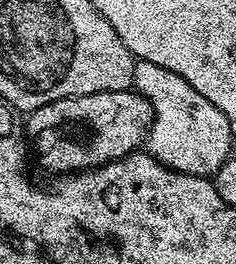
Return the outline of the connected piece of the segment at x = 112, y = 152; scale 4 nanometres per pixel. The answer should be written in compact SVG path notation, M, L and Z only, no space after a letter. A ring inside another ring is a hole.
M136 90L101 92L87 96L69 96L56 102L48 102L24 120L24 132L32 145L32 152L50 172L77 174L87 168L101 168L109 160L124 158L129 152L137 152L147 143L150 127L154 124L154 108Z

